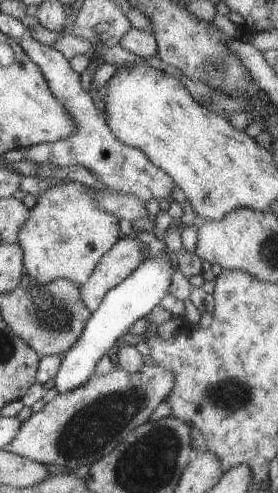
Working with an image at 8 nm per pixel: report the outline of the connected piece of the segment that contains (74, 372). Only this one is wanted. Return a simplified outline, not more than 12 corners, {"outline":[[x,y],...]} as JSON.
{"outline":[[167,248],[114,286],[66,352],[56,389],[95,365],[168,294]]}

